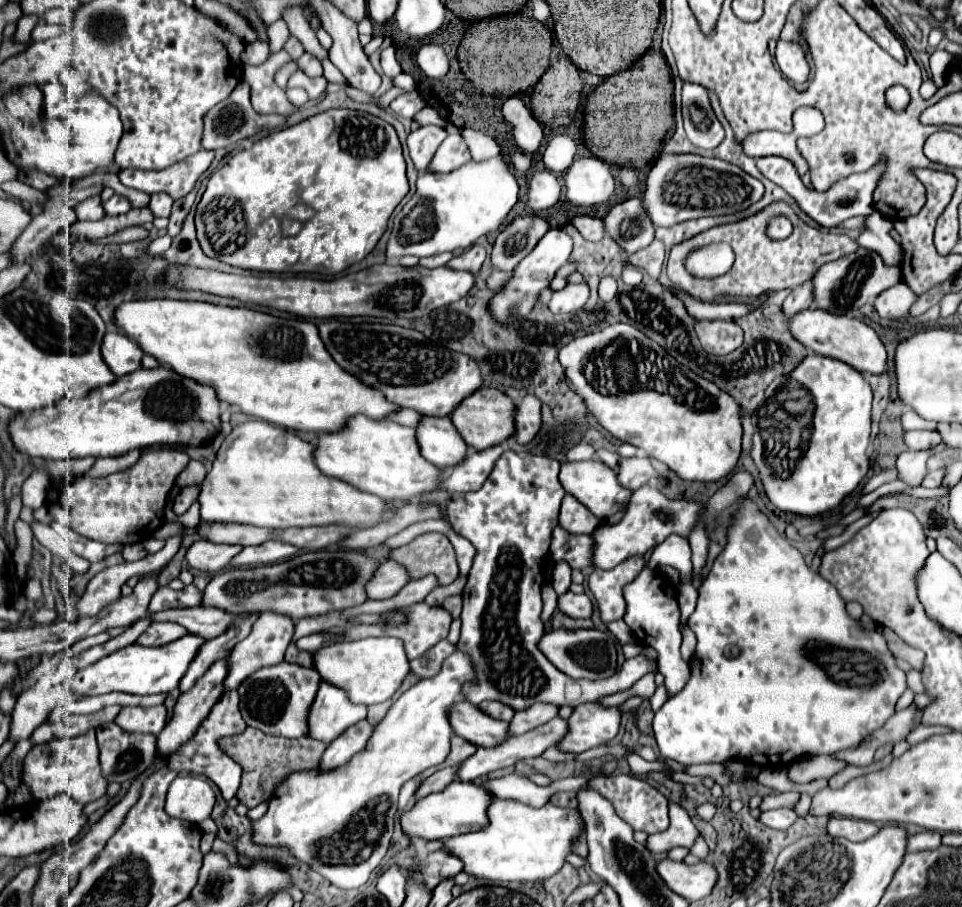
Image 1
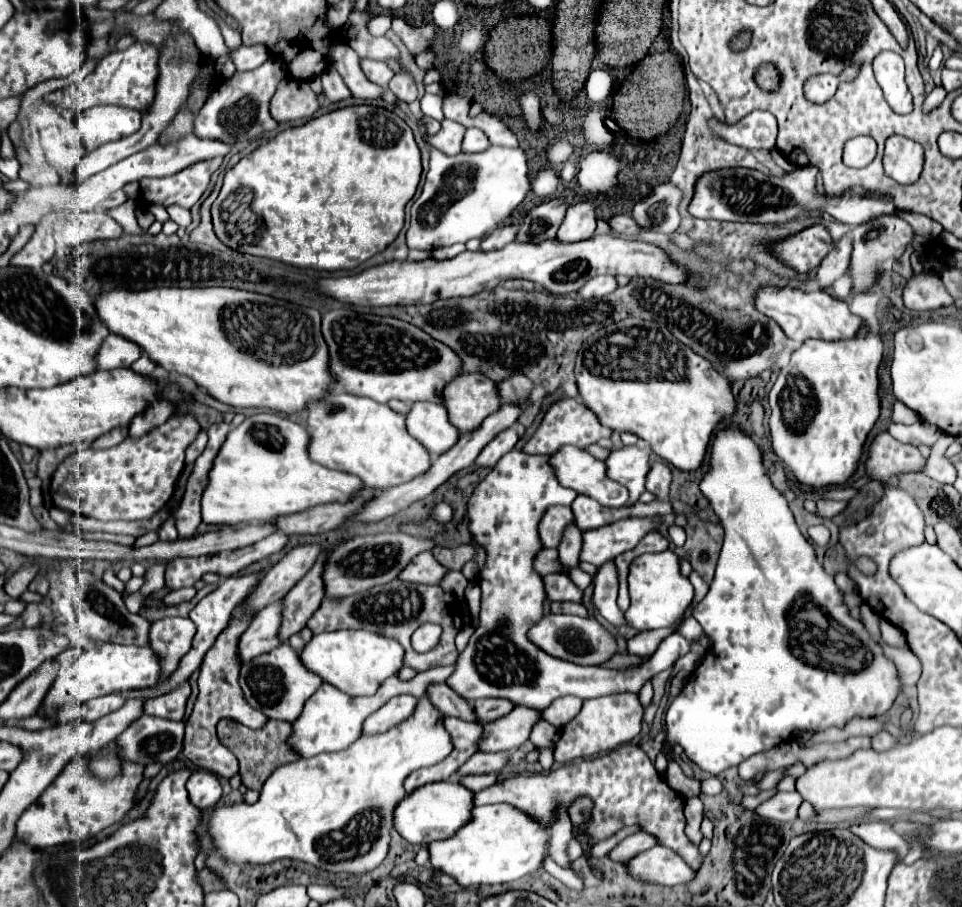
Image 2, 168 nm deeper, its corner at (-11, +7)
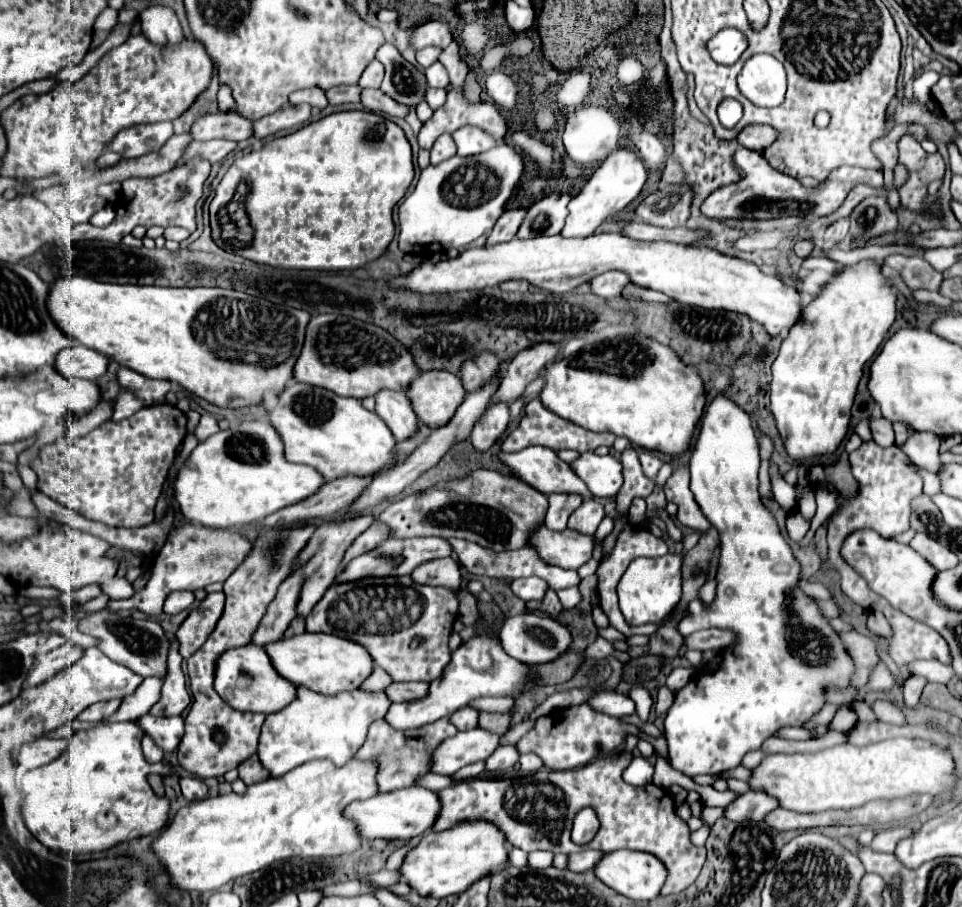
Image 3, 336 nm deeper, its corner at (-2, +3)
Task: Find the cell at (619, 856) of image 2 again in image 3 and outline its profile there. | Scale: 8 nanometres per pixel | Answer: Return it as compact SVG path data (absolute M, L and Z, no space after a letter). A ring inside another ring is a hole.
M584 850L584 852L578 852L578 854L570 854L568 856L568 870L572 872L586 872L586 870L592 870L596 866L596 862L602 858L604 852L600 850Z

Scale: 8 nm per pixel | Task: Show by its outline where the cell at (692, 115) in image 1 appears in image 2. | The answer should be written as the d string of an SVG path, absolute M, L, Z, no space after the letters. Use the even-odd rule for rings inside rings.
M755 110L737 124L727 124L713 116L707 124L711 124L711 132L715 132L715 136L723 136L723 140L727 140L729 144L747 150L775 148L777 120L767 111Z

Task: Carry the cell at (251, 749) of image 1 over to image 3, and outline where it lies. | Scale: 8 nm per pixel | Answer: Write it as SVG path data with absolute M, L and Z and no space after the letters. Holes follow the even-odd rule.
M256 754L250 760L242 762L238 766L238 772L240 772L240 780L244 780L244 784L256 784L256 782L262 782L268 778L268 772L262 768Z

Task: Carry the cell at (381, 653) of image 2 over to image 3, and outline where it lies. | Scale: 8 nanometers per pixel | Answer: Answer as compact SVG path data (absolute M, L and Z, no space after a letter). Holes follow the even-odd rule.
M302 632L290 638L280 638L276 642L270 642L264 648L266 654L270 656L270 662L274 664L274 670L282 678L294 682L294 686L306 686L314 692L330 696L358 688L374 668L372 656L364 646L350 642L346 638L338 638L334 634Z

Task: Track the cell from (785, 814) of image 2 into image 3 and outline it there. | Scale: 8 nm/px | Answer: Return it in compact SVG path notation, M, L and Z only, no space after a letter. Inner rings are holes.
M744 792L724 808L724 816L734 822L764 820L766 812L778 808L778 802L764 792Z

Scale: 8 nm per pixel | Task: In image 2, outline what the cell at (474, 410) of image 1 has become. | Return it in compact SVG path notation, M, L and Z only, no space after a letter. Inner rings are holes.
M461 374L443 392L449 420L461 432L473 432L491 412L501 408L495 382L483 374Z

